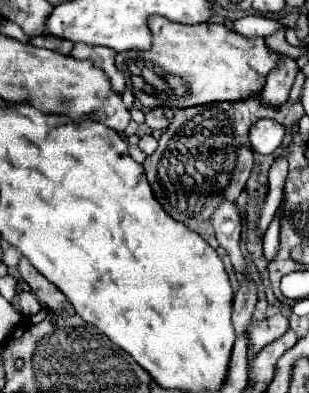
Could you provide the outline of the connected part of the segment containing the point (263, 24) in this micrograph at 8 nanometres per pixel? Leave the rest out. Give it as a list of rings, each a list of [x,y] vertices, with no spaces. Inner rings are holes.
[[[243,16],[243,18],[237,18],[233,22],[235,26],[235,32],[243,34],[243,36],[249,36],[249,38],[265,38],[273,32],[277,32],[281,28],[281,24],[277,20],[271,20],[271,18],[265,18],[265,16]]]

